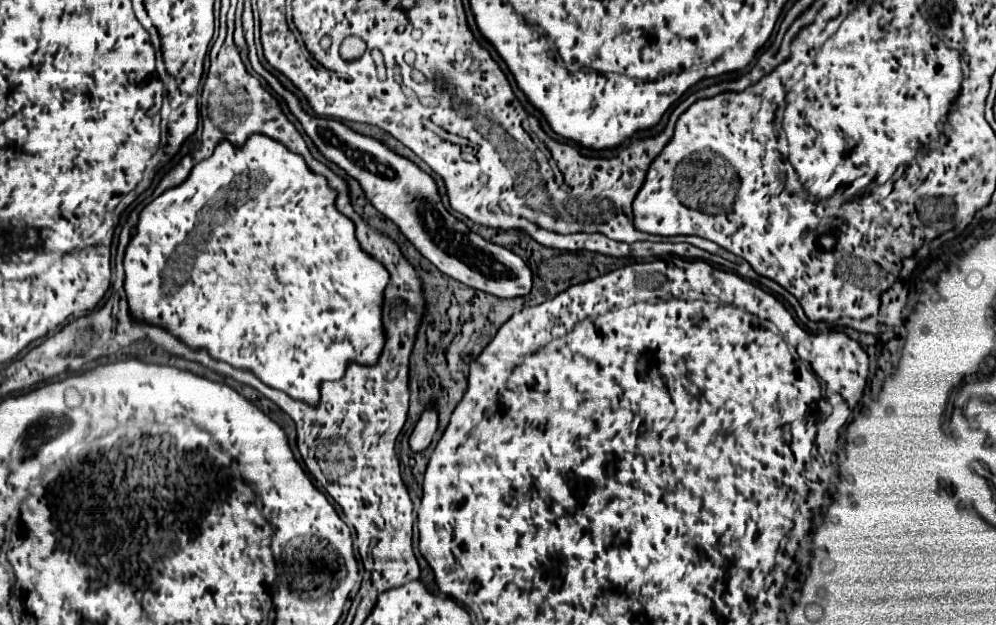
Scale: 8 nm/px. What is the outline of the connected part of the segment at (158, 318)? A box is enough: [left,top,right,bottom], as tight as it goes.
[124,134,388,405]

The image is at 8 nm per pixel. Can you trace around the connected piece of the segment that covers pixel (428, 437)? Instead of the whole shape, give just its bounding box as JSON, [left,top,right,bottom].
[410,403,438,453]

